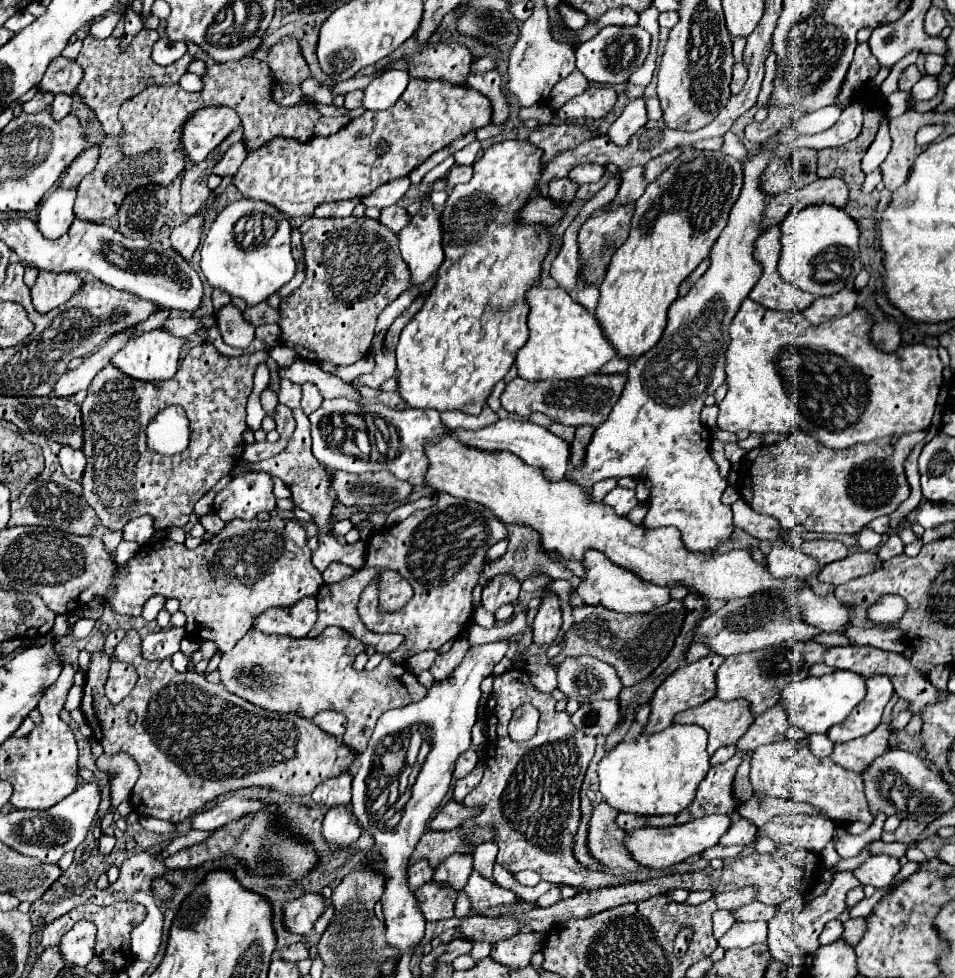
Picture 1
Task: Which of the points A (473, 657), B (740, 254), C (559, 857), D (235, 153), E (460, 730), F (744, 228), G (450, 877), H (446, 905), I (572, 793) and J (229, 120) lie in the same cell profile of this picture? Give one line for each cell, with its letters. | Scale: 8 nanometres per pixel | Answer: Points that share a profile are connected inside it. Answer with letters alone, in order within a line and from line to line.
A E
B F
C I
D
G
H
J

